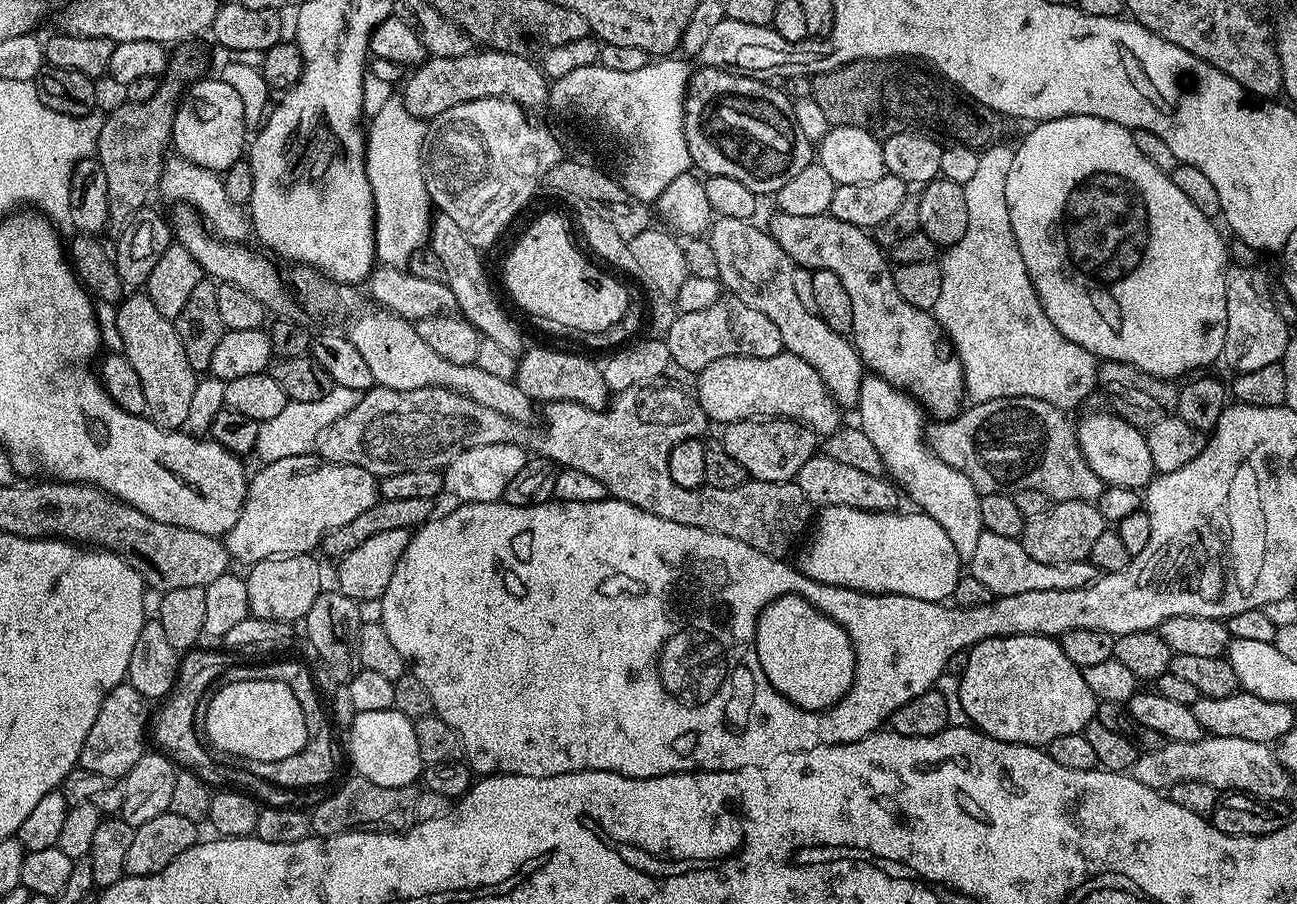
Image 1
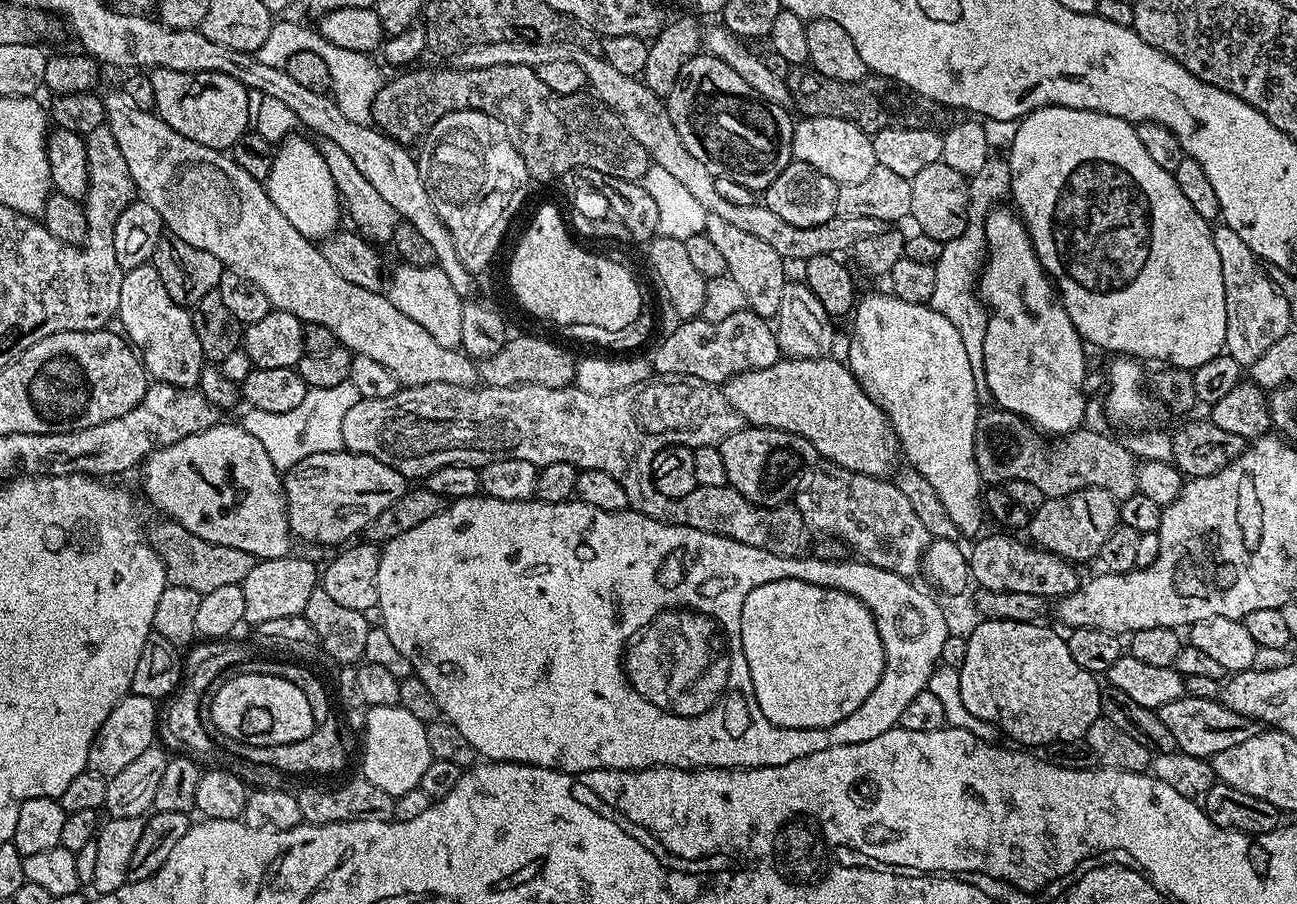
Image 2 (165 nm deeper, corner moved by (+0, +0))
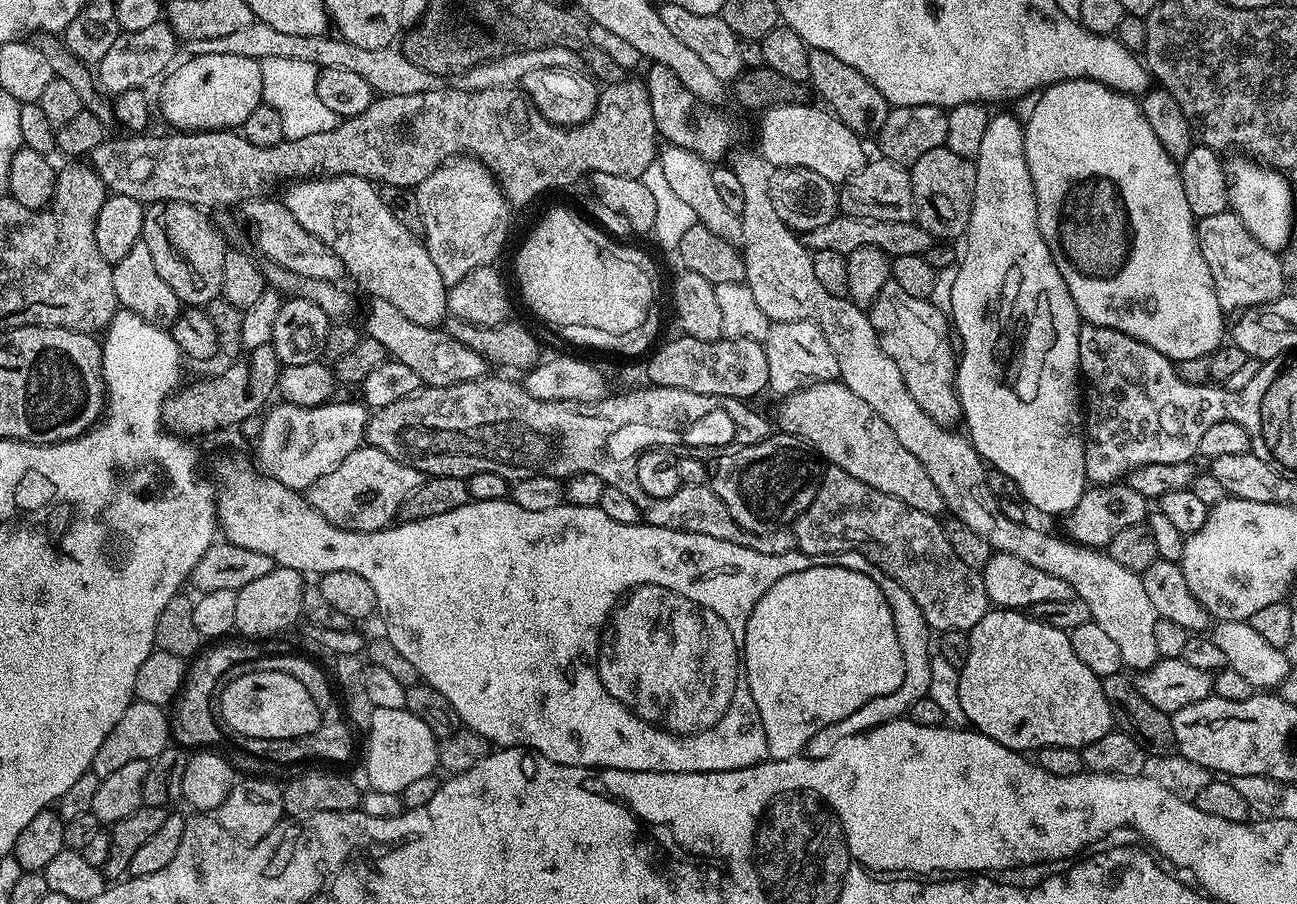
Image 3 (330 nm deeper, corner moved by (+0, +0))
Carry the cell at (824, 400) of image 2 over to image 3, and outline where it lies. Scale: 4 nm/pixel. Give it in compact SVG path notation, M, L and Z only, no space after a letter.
M839 379L827 380L822 384L811 384L806 388L799 388L783 397L780 403L780 428L781 433L789 436L799 436L807 442L821 457L824 456L833 468L846 470L846 474L854 474L858 482L866 482L866 486L874 486L874 490L882 490L882 494L897 496L906 506L914 506L914 510L922 510L922 514L930 514L937 518L945 515L944 499L938 494L938 486L926 470L922 470L922 462L898 442L894 430L882 422L882 418L870 406L870 402L862 402L854 390L850 390Z

